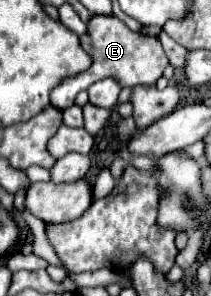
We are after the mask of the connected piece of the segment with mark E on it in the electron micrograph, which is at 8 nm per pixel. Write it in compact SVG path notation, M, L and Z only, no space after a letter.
M92 16L88 22L88 32L80 36L82 48L92 54L92 66L84 72L80 72L76 78L64 80L60 86L56 86L50 94L52 106L58 110L70 108L74 104L74 98L78 92L88 90L94 82L102 78L116 78L122 88L132 88L132 86L154 86L156 80L162 76L164 68L168 66L168 58L158 42L158 38L148 38L140 36L138 32L128 30L124 22L120 22L114 16Z

